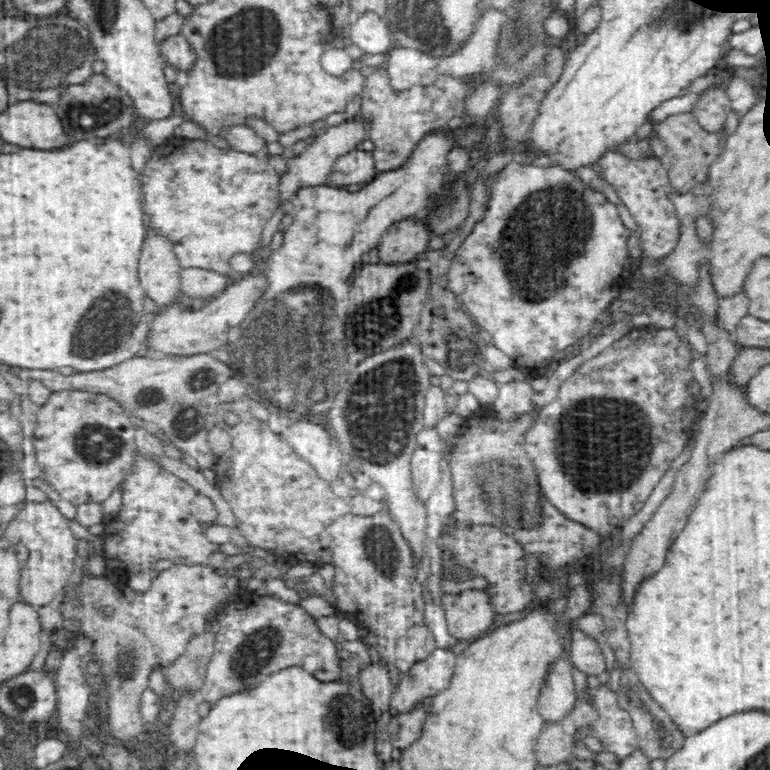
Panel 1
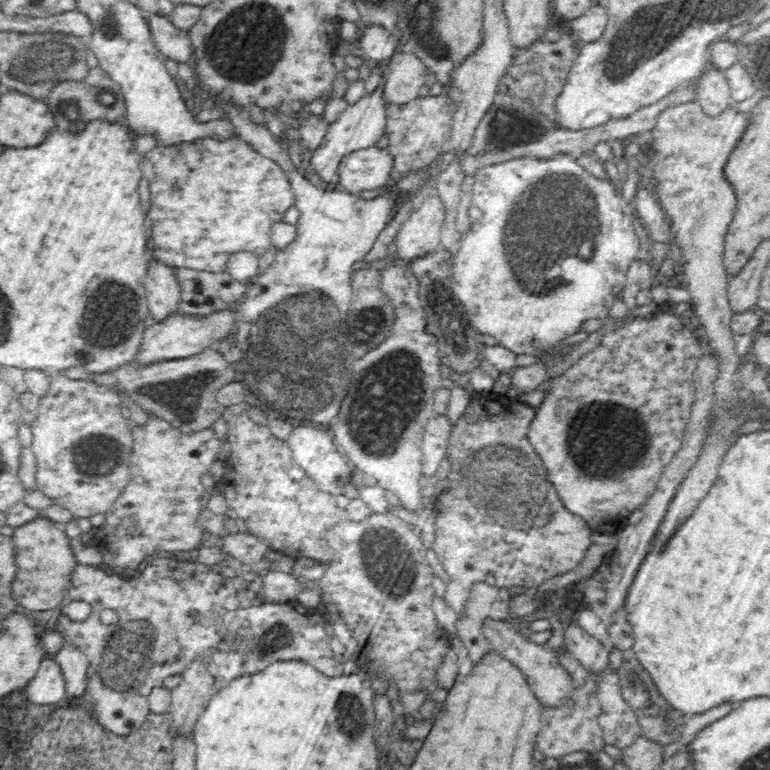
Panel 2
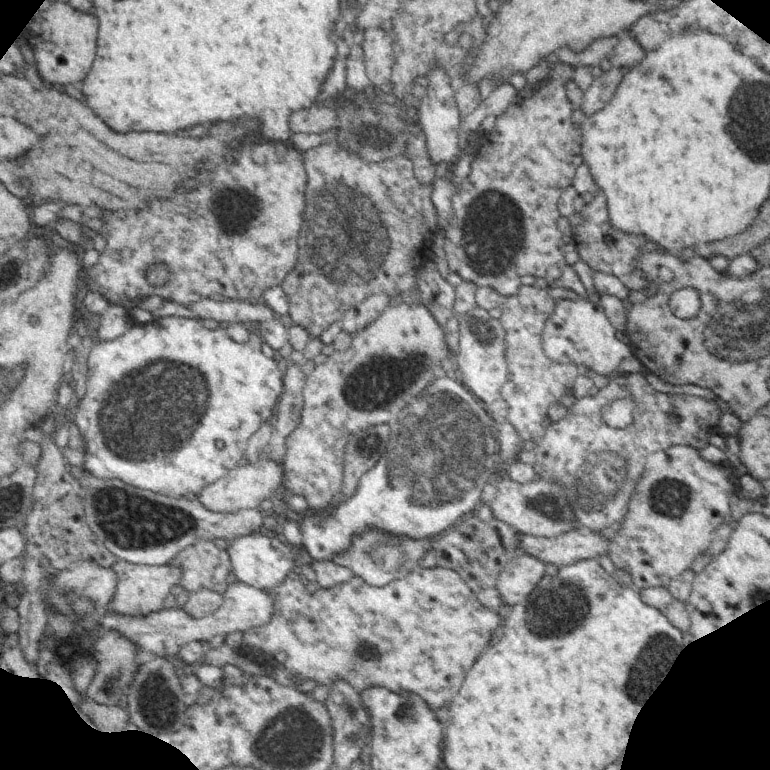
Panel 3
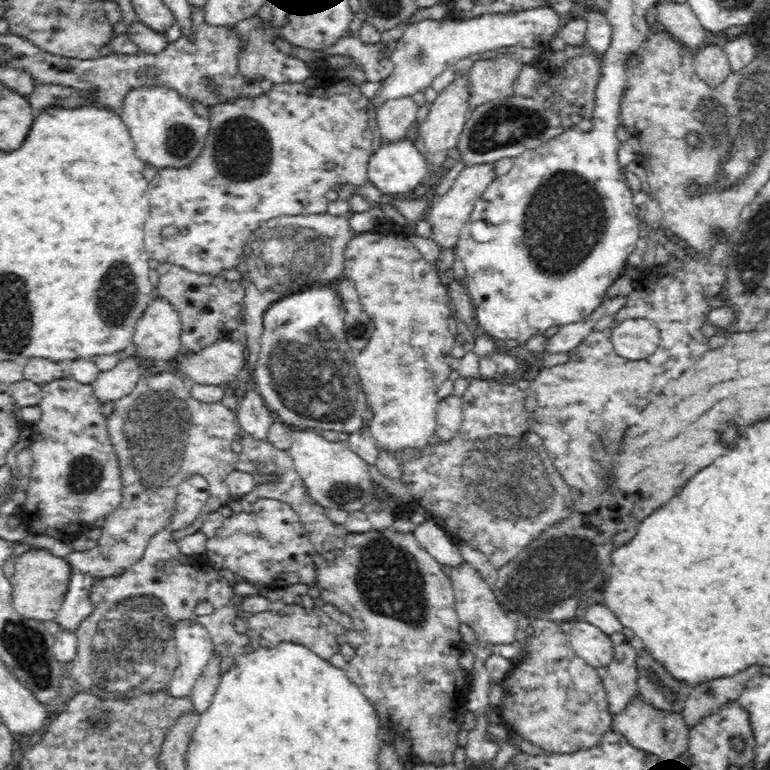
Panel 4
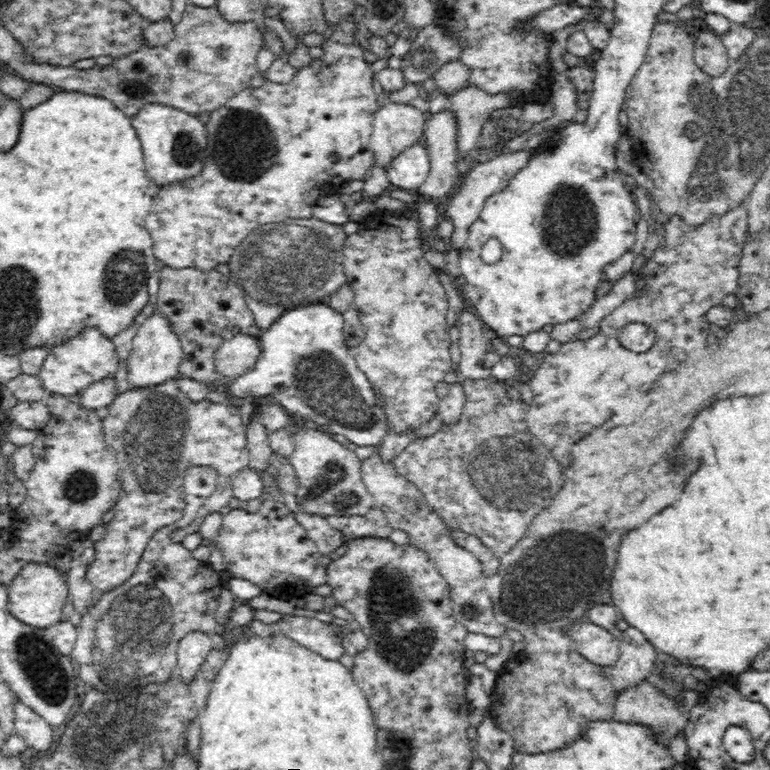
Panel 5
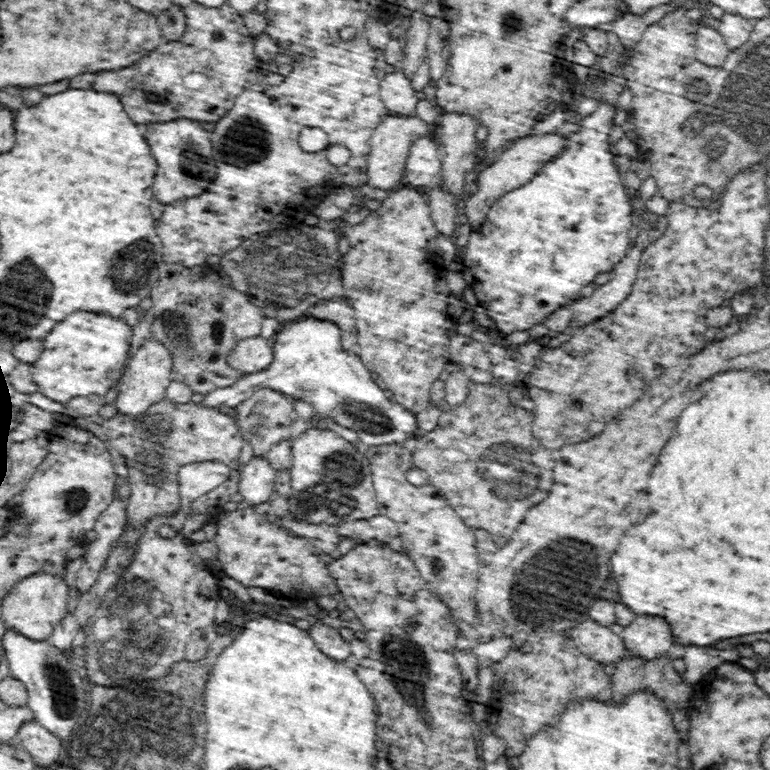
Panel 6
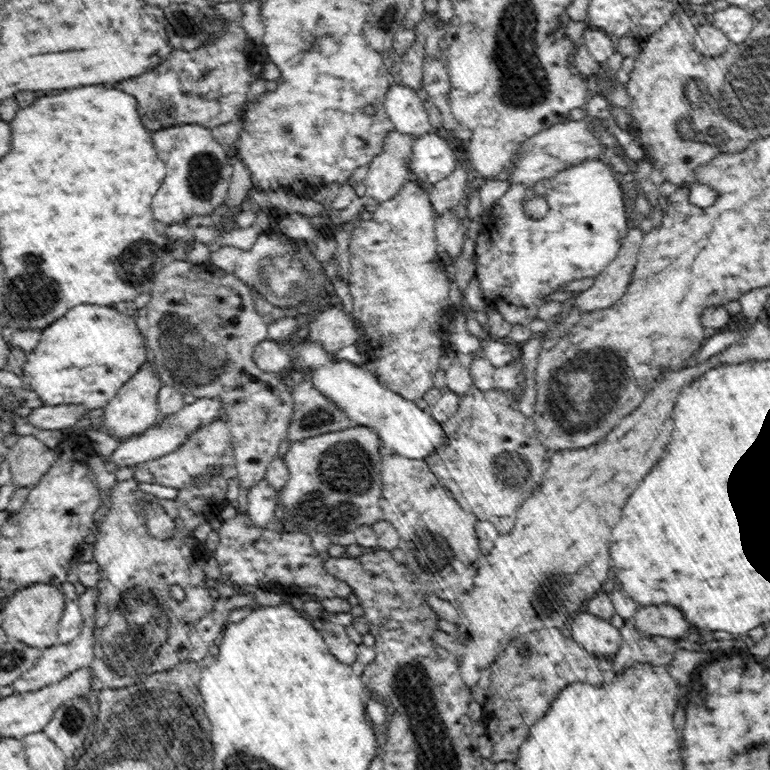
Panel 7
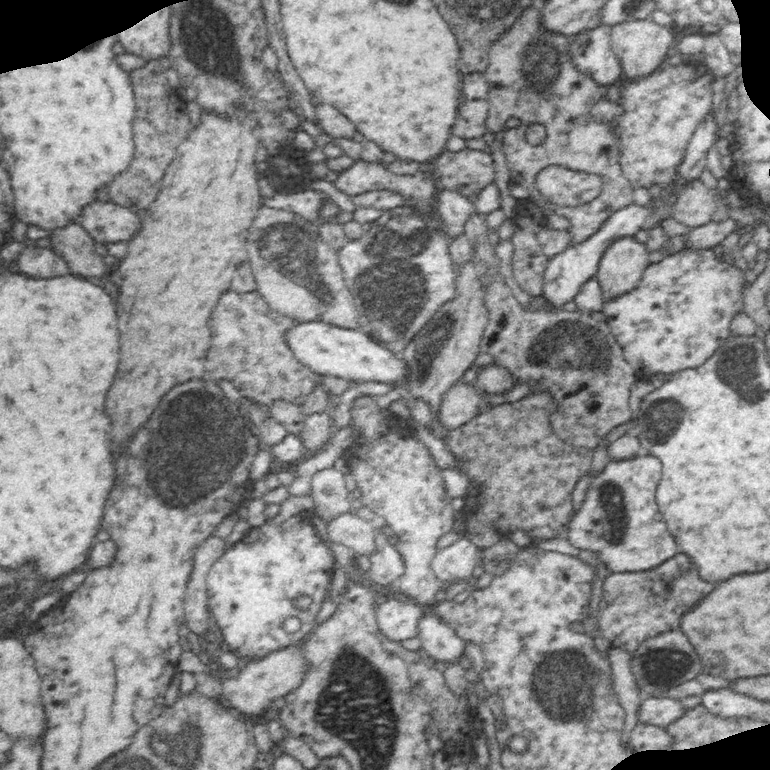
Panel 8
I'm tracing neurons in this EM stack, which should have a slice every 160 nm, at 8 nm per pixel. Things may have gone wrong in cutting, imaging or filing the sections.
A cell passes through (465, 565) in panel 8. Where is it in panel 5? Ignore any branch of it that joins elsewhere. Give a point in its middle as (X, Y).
(398, 127)

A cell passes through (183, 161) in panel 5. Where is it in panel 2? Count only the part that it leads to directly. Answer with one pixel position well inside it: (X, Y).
(121, 39)

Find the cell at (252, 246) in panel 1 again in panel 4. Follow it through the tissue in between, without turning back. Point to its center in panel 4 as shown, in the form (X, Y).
(266, 157)

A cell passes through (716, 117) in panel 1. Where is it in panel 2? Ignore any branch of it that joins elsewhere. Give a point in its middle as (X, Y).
(713, 94)

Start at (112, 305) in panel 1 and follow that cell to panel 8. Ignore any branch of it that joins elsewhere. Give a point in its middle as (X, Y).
(738, 451)

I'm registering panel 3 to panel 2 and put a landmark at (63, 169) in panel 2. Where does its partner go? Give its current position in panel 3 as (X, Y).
(515, 750)

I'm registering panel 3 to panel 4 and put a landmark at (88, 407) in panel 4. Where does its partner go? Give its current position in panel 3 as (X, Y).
(637, 544)

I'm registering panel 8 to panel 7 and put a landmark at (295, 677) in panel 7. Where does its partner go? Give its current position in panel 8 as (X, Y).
(377, 80)

